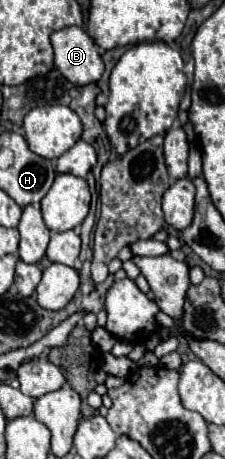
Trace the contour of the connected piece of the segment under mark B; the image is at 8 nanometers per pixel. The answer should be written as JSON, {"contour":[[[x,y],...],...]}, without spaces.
{"contour":[[[65,27],[51,35],[55,67],[73,85],[89,85],[101,79],[103,59],[93,39],[81,27]]]}

